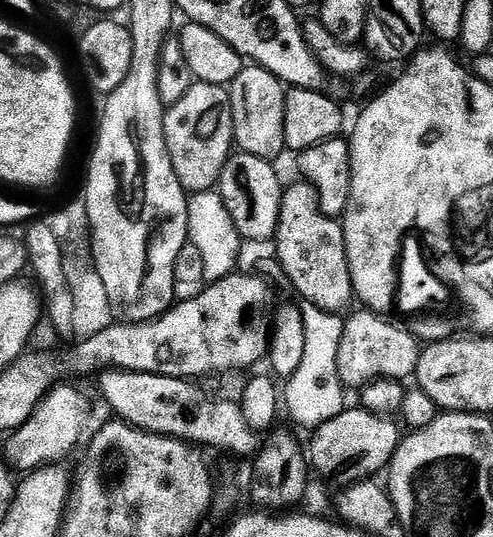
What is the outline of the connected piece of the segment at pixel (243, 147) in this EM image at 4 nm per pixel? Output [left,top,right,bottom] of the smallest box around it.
[231,65,287,160]

